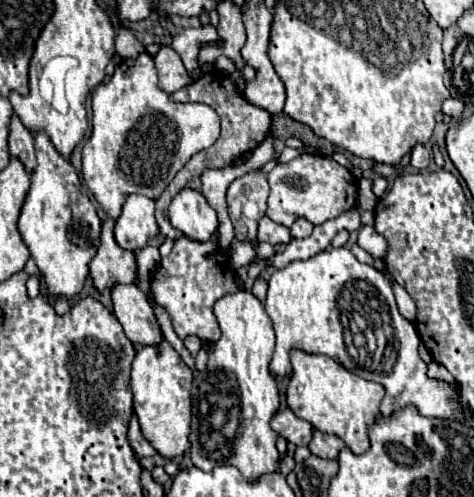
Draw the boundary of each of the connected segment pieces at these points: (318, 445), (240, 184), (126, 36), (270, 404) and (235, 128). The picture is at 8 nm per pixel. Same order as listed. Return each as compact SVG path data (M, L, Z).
M319 430L313 432L313 440L309 442L311 454L315 454L319 458L337 458L337 454L343 446L345 446L345 442L339 436L323 434Z
M275 162L265 164L253 172L243 174L235 182L231 182L227 190L227 206L229 218L235 226L237 240L253 240L257 246L257 222L267 212L267 198L269 198L269 182L267 174Z
M113 24L115 28L115 50L121 58L137 58L141 52L145 52L145 46L133 36L131 30L123 28L121 24Z
M239 284L235 294L225 294L213 306L215 318L221 328L221 338L215 342L213 352L209 354L207 368L195 374L193 380L193 422L191 422L191 460L203 472L211 472L219 464L235 466L247 480L257 480L265 472L275 472L279 464L279 452L275 448L277 434L271 430L269 422L279 408L279 390L275 376L269 372L269 360L273 354L275 332L269 316L265 314L263 304L255 298L251 290L245 290Z
M213 68L213 70L205 72L205 74L201 74L201 76L195 78L189 86L185 86L185 88L181 88L181 90L173 92L171 98L177 100L177 102L203 102L203 104L209 104L209 106L219 114L219 118L221 118L221 136L219 136L219 140L217 140L211 148L197 152L197 156L193 156L193 158L189 160L189 164L185 164L185 168L181 168L181 172L177 172L177 176L169 182L169 188L165 188L165 192L159 196L155 216L157 216L159 230L161 230L161 234L163 234L165 238L177 238L177 236L181 236L181 232L177 232L177 230L171 226L171 222L169 222L169 204L171 204L171 200L173 200L183 188L187 188L193 178L199 178L205 170L209 170L209 168L217 168L217 170L227 168L227 166L231 166L233 160L237 160L239 156L243 156L243 154L255 150L255 148L265 140L265 136L269 134L271 122L273 122L273 118L271 118L271 114L269 114L267 110L253 106L253 104L239 92L239 88L237 88L237 84L233 82L233 78L231 78L227 72L217 70L217 68Z

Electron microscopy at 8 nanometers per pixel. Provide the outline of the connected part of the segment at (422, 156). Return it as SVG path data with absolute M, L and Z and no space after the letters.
M415 144L411 150L411 166L423 170L429 166L429 152L423 144Z

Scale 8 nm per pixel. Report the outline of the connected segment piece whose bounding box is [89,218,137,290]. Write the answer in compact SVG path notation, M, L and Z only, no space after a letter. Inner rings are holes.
M107 218L101 226L101 244L95 258L89 264L95 288L109 288L115 282L135 284L137 282L137 258L133 252L117 248L113 240L113 220Z

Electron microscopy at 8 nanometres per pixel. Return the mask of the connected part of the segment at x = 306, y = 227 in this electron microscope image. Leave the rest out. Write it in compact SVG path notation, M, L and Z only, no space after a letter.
M299 218L299 220L293 222L293 226L289 230L291 230L293 238L307 238L313 232L313 224L307 222L307 220L303 220L303 218Z

